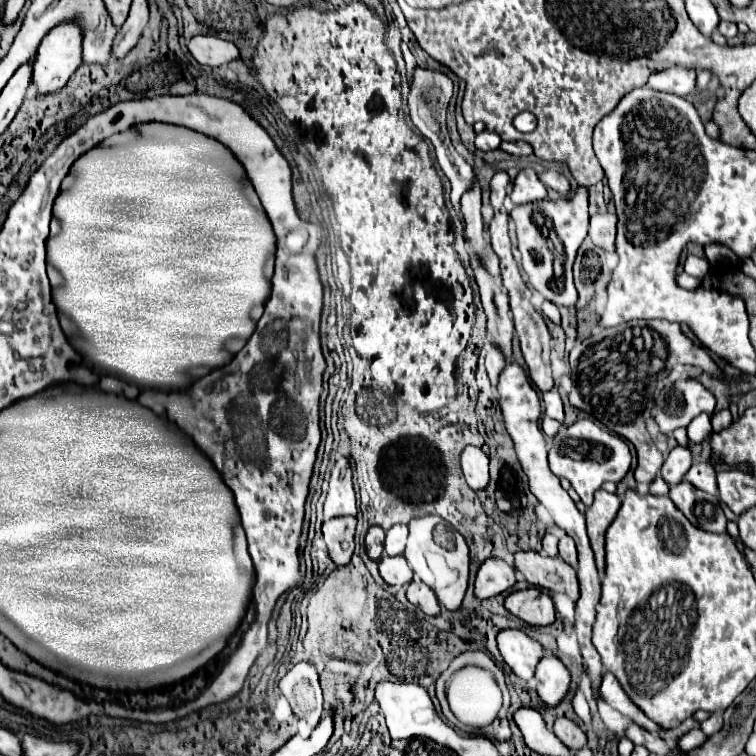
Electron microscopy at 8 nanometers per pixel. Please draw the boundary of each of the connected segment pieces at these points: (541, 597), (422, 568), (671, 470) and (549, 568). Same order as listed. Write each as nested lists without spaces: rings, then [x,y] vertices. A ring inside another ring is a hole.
[[[540,589],[514,591],[506,597],[506,609],[530,625],[550,625],[554,623],[554,603],[552,597]]]
[[[436,515],[412,519],[408,523],[408,529],[410,529],[410,535],[408,535],[408,543],[404,549],[404,557],[406,557],[408,565],[412,567],[414,575],[436,593],[436,597],[444,609],[458,611],[464,601],[466,589],[468,589],[468,567],[470,567],[468,545],[464,541],[464,537],[460,533],[456,533],[456,549],[454,549],[455,536],[452,526],[447,525],[446,521]]]
[[[676,445],[668,453],[668,459],[662,465],[662,477],[666,479],[668,485],[676,485],[676,483],[680,483],[684,479],[690,465],[692,465],[692,451],[688,447]]]
[[[520,551],[514,555],[514,567],[536,587],[566,593],[572,601],[576,601],[580,595],[576,569],[560,561],[560,557],[544,557],[536,551]]]

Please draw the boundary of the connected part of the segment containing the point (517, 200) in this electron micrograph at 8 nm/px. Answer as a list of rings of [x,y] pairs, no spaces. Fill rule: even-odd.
[[[526,167],[514,179],[514,187],[512,187],[510,199],[512,199],[514,205],[526,205],[526,203],[532,203],[532,201],[548,199],[548,191],[538,181],[536,171],[532,167]]]

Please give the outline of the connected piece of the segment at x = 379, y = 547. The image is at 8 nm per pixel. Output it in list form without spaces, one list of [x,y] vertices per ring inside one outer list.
[[[378,525],[370,527],[366,533],[366,553],[374,561],[380,561],[380,557],[384,553],[384,535],[386,535],[384,529]]]

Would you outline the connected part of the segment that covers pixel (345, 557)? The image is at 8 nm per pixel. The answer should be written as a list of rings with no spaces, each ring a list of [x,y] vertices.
[[[336,517],[336,519],[324,521],[322,525],[330,559],[338,567],[344,567],[350,563],[350,557],[354,551],[354,529],[356,529],[356,517]]]

